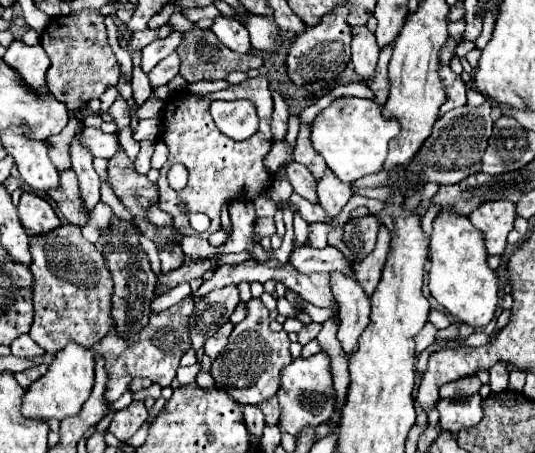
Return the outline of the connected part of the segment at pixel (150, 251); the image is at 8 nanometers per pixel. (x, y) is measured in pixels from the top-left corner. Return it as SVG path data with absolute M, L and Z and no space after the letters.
M140 235L140 243L144 245L144 251L146 251L146 255L148 255L150 263L152 263L152 271L156 273L156 277L160 277L162 269L160 269L160 259L158 259L158 247L148 237L142 237L142 235Z

